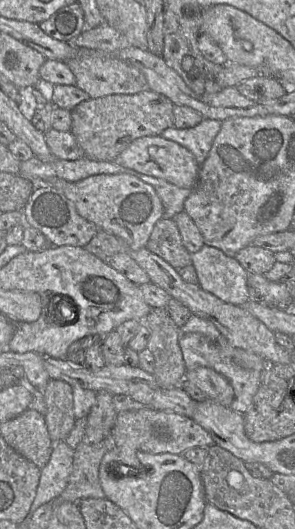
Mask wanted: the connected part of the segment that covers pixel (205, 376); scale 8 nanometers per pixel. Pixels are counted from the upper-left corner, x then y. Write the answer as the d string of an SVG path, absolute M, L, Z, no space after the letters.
M197 367L186 371L185 379L205 393L208 399L230 408L234 399L234 390L222 374L212 368Z

